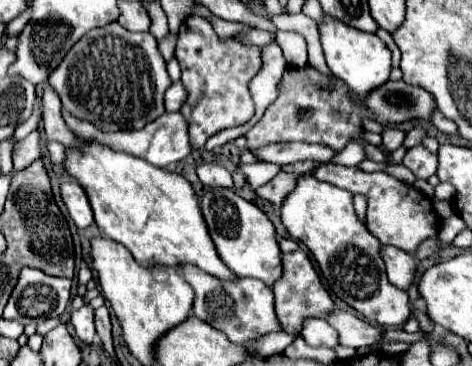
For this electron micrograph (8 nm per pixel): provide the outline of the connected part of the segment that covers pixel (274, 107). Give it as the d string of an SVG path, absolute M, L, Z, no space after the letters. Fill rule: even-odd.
M311 64L303 68L287 68L279 82L279 98L265 110L263 118L245 134L249 150L273 142L301 141L323 144L335 152L341 152L349 142L359 142L365 150L367 160L387 164L382 151L363 138L363 120L369 118L385 126L409 120L429 122L435 112L435 98L427 90L421 90L419 86L409 86L403 80L385 82L385 86L379 86L377 90L365 94L365 98L357 94L357 98L353 100L351 94L353 90L349 90L345 82L341 82L335 76L321 74Z

